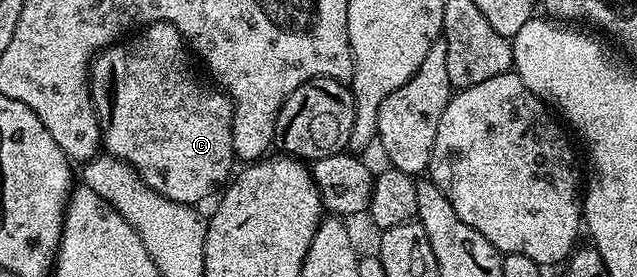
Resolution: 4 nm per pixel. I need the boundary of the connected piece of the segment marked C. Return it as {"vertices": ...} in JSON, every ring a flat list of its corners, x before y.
{"vertices":[[155,22,141,34,142,39,131,37,127,46,115,44,99,50,90,63,90,96,102,130,101,149,131,167,144,185,160,197,193,207,198,204,194,202,217,191,231,177,230,169,236,163,234,103,225,90,209,81,201,82,190,71,191,51,170,22]]}

